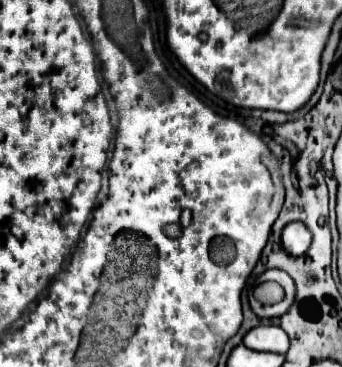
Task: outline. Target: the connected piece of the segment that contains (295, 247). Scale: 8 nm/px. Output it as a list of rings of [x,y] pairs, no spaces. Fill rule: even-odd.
[[[294,221],[294,223],[288,223],[282,231],[282,245],[288,253],[292,255],[304,255],[310,247],[310,241],[312,241],[312,233],[308,231],[308,227],[300,221]]]

